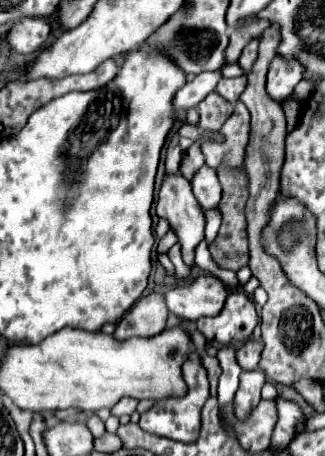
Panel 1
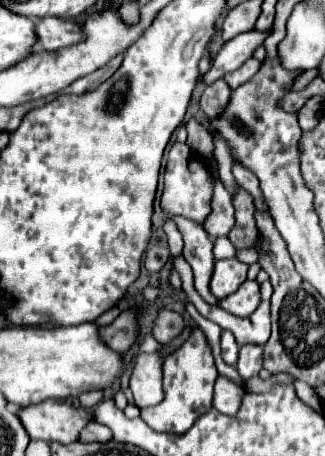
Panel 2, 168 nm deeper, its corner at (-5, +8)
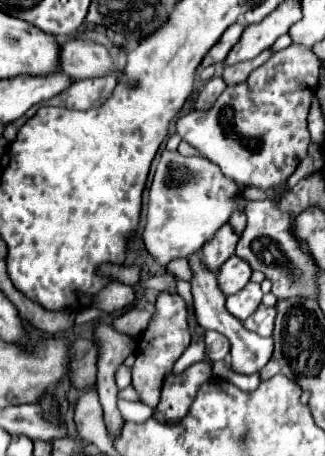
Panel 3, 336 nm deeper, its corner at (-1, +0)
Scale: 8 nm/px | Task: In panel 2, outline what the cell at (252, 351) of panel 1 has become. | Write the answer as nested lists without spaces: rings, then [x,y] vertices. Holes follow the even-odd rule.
[[[197,292],[187,294],[187,298],[193,302],[193,306],[199,310],[201,316],[219,324],[225,330],[231,330],[237,338],[237,344],[249,344],[249,342],[265,344],[271,336],[271,318],[269,318],[269,302],[267,300],[263,300],[251,316],[237,318],[217,306],[209,306]]]

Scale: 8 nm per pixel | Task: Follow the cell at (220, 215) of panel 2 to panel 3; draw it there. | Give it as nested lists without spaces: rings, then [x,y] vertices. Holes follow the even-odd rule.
[[[227,224],[225,228],[217,230],[217,236],[213,236],[213,240],[209,240],[209,244],[205,244],[205,248],[201,248],[201,260],[203,264],[217,272],[221,268],[221,264],[233,256],[235,246],[237,246],[239,236],[233,232],[233,228]]]

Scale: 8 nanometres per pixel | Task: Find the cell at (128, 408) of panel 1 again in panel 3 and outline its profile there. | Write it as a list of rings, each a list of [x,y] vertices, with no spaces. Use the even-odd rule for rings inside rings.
[[[163,292],[157,302],[155,302],[155,316],[149,324],[149,328],[139,336],[137,344],[137,360],[131,368],[133,372],[133,388],[139,396],[139,402],[147,404],[149,408],[155,408],[159,404],[159,394],[161,394],[161,384],[163,378],[173,370],[175,360],[183,354],[183,350],[189,346],[191,336],[187,328],[187,310],[185,310],[185,300],[181,296],[173,296]]]

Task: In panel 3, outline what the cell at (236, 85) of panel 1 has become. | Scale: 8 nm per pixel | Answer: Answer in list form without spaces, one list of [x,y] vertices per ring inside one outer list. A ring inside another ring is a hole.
[[[263,50],[255,60],[247,60],[247,62],[241,62],[241,64],[235,64],[235,66],[229,66],[223,70],[223,80],[227,86],[235,86],[235,84],[241,84],[249,78],[249,74],[259,68],[261,64],[265,64],[267,60],[271,58],[271,52],[269,50]]]

